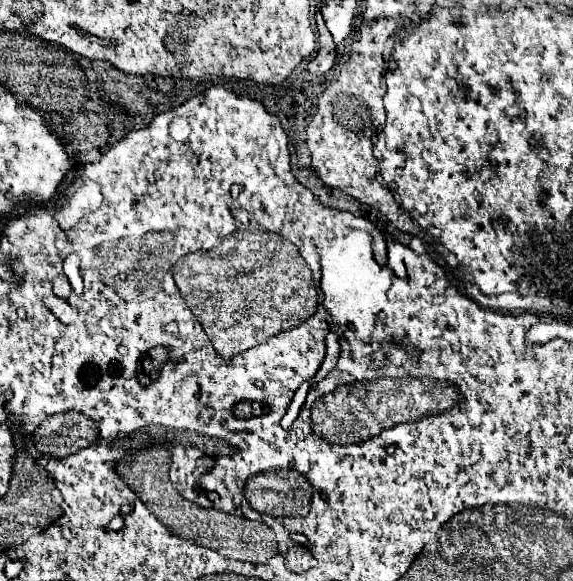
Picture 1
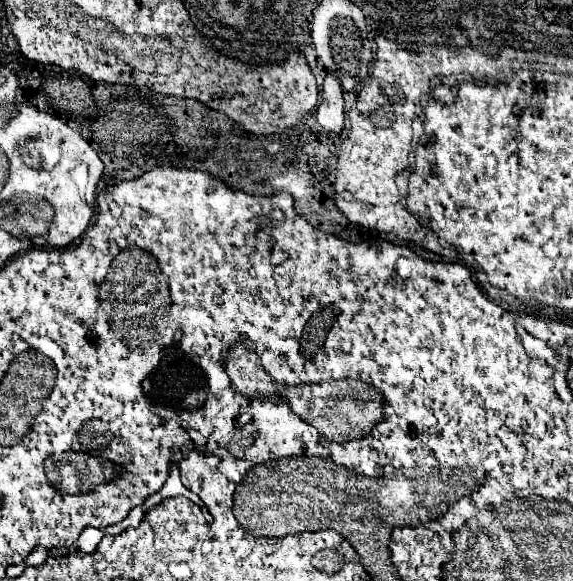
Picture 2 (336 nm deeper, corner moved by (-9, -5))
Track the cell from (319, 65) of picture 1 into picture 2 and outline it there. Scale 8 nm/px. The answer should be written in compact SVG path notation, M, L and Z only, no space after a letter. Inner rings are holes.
M333 74L325 76L323 88L321 88L321 100L317 104L315 116L317 122L327 130L327 132L341 132L343 124L345 124L345 116L343 116L343 94L341 94L341 86L337 84Z

